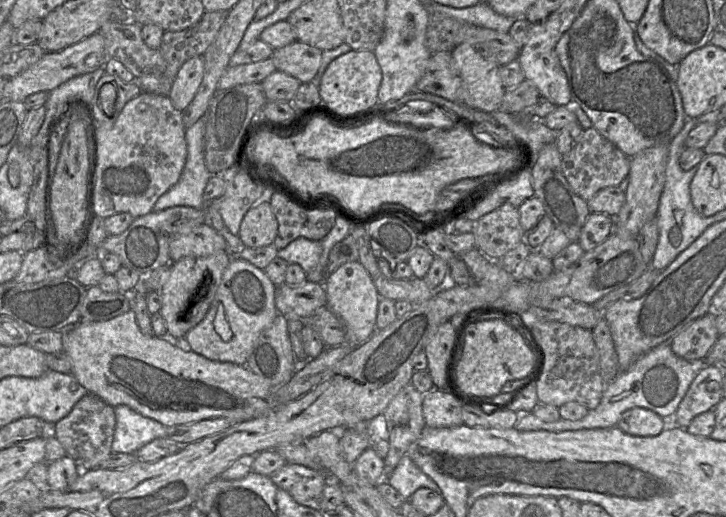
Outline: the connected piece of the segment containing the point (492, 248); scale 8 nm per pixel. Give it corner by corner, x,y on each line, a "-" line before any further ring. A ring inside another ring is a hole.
504,204
473,222
476,248
490,260
500,260
505,254
525,242
517,207

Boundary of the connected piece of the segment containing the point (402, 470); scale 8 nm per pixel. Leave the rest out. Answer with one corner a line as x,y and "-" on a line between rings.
404,455
395,469
382,480
386,480
405,500
408,500
420,488
429,488
441,494
438,485
423,473
407,455

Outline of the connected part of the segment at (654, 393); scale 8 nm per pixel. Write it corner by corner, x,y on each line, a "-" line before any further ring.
671,341
651,349
640,357
627,371
620,372
614,380
606,385
599,405
588,410
585,417
570,421
560,419
556,422
544,422
533,413
521,415
515,428
519,431
563,432
581,429
611,428
617,426
623,412
641,407
652,410
662,418
673,418
676,410
698,374
698,363
692,363
677,356
671,348

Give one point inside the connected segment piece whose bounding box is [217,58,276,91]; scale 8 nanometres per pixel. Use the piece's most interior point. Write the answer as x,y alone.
256,72

